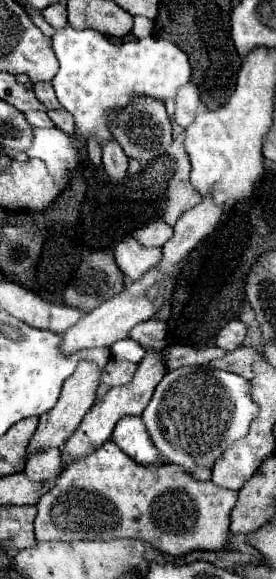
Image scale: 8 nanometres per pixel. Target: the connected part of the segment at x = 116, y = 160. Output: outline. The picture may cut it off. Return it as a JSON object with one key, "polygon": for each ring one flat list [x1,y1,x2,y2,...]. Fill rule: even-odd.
{"polygon":[[108,140,102,144,102,164,112,180,122,182,128,176,128,156,116,140]]}

